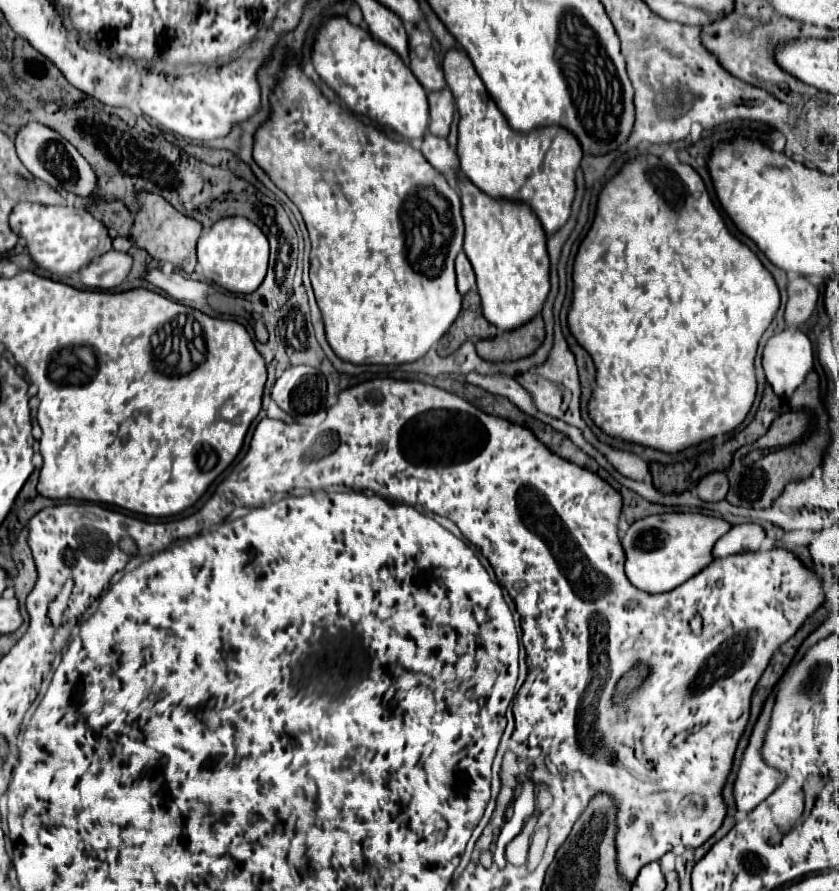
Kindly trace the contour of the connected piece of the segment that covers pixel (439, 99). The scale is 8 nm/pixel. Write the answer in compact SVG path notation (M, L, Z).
M449 88L441 92L429 92L429 132L439 138L447 138L453 122L453 94Z

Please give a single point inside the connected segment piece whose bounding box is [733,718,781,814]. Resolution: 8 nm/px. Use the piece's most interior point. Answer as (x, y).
(755, 781)

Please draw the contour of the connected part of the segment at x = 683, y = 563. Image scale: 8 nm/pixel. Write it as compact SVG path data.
M657 514L629 526L621 538L625 550L625 574L633 586L647 594L663 594L711 564L713 544L727 534L729 522L703 514Z

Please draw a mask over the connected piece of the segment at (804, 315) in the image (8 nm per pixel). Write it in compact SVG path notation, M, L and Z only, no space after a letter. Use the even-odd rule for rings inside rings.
M797 276L797 278L789 280L787 292L789 292L789 300L787 300L787 308L785 308L785 322L787 322L787 326L799 328L815 312L817 300L819 300L819 290L807 278Z

